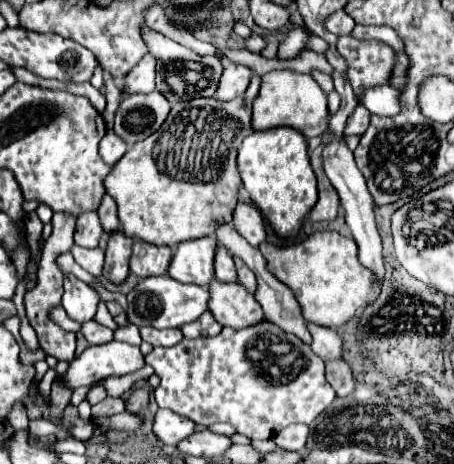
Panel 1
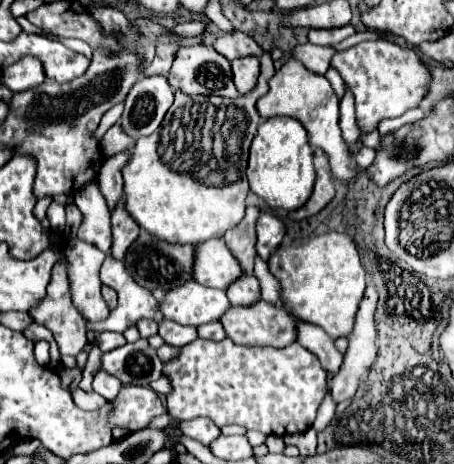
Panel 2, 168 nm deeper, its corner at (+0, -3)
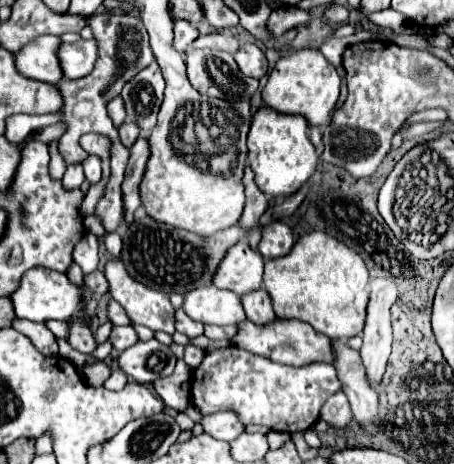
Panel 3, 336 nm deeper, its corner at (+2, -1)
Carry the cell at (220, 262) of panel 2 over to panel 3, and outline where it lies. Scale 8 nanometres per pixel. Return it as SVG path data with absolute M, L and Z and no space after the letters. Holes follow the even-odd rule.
M240 240L224 256L212 284L216 288L232 290L238 296L244 296L246 292L254 292L260 288L262 270L264 270L262 254L258 250L252 250L248 240Z

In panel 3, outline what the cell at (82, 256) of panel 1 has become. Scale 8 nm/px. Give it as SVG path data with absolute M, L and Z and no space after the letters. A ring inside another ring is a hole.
M112 260L106 264L106 280L110 284L110 294L114 300L120 302L134 324L148 326L152 330L164 330L174 334L174 308L170 298L162 292L156 292L134 278L128 276L124 264L120 260Z

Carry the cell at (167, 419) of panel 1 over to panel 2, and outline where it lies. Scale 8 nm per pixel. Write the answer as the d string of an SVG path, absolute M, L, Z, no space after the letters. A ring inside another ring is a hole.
M192 418L192 420L182 420L178 422L176 426L180 430L182 436L188 436L188 438L194 438L202 444L210 444L214 438L220 436L220 428L214 426L212 420L208 418Z

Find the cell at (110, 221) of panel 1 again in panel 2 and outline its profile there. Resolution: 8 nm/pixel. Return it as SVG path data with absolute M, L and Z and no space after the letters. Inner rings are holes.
M116 154L112 158L106 158L102 162L100 168L100 176L98 176L98 184L100 184L100 192L104 194L104 200L110 208L110 212L116 208L116 204L122 198L122 166L128 162L128 154Z

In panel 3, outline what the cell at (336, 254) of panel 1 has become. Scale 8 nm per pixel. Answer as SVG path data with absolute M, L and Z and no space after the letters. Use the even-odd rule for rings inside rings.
M326 232L304 234L290 254L268 260L264 266L264 288L280 320L302 320L332 340L348 340L362 332L368 306L368 268L346 244Z

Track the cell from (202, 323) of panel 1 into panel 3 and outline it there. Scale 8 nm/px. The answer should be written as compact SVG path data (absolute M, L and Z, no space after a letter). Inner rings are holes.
M206 326L206 336L212 340L232 340L238 332L236 326Z

